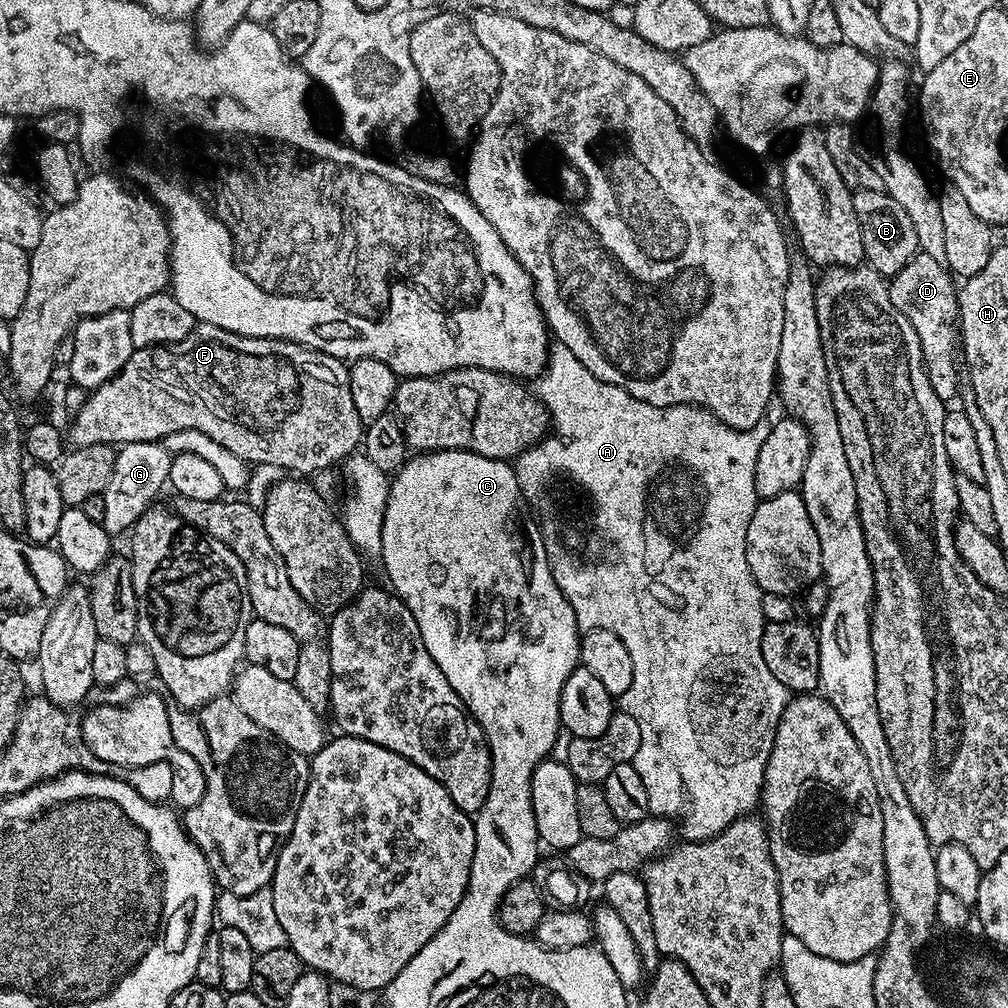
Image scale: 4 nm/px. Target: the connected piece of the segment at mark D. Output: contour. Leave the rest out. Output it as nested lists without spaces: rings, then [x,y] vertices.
[[[919,251],[896,276],[891,277],[888,284],[890,302],[906,314],[910,326],[914,326],[914,334],[918,334],[930,387],[945,402],[955,401],[962,387],[962,368],[958,363],[958,288],[952,283],[954,277],[941,261]]]

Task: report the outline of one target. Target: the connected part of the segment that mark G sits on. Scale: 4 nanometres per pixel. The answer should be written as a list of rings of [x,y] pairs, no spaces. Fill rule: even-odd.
[[[134,442],[125,444],[116,453],[114,472],[103,491],[106,510],[100,524],[112,538],[117,538],[129,530],[142,518],[142,514],[153,503],[152,500],[168,484],[173,453],[165,450],[160,442]]]

